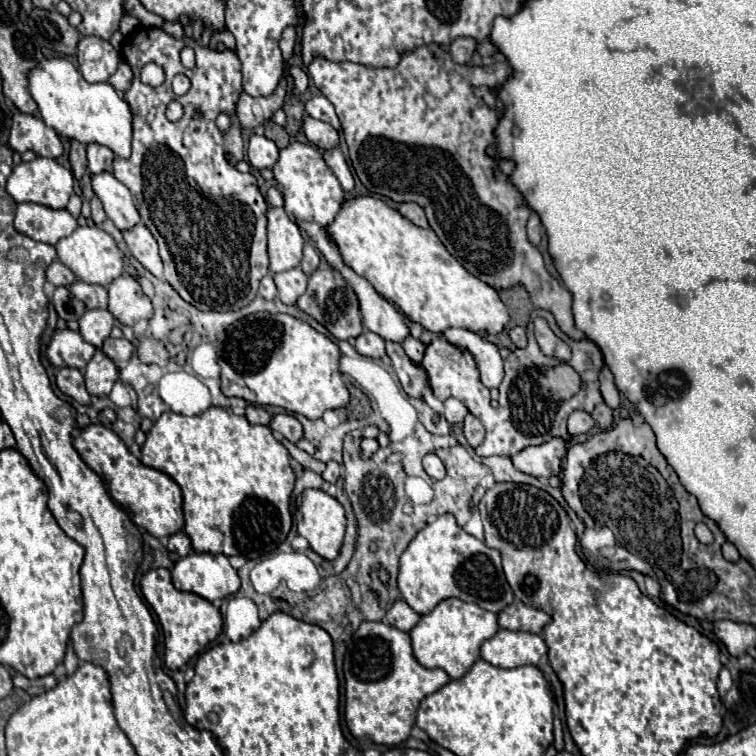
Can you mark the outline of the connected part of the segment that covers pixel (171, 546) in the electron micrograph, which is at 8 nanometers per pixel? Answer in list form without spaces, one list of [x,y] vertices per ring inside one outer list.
[[[175,532],[175,534],[171,534],[171,536],[167,538],[167,542],[165,542],[165,548],[167,548],[169,552],[179,552],[181,556],[191,554],[191,542],[189,542],[189,538],[185,536],[185,532]]]

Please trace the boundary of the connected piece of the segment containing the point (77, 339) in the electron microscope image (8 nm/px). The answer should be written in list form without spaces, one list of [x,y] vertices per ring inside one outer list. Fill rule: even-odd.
[[[69,328],[55,330],[45,350],[47,360],[53,366],[69,366],[77,370],[83,370],[93,354],[95,354],[95,348],[87,344],[79,332],[73,332]]]

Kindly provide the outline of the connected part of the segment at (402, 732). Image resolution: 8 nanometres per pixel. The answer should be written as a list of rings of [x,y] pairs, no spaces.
[[[361,622],[345,654],[345,722],[355,738],[367,736],[375,744],[397,746],[409,738],[421,698],[433,694],[449,682],[441,670],[421,666],[413,652],[407,632],[383,622]]]

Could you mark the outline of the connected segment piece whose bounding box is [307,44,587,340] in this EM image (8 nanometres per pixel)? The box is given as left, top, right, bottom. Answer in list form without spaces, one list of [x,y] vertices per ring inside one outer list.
[[[439,44],[419,46],[411,52],[403,52],[395,68],[371,68],[365,64],[353,62],[331,62],[323,56],[307,66],[315,86],[323,90],[329,102],[335,106],[335,112],[343,126],[343,138],[349,146],[351,164],[373,194],[387,196],[395,202],[417,202],[423,206],[429,226],[435,230],[443,246],[479,280],[491,288],[509,288],[513,284],[523,284],[531,296],[533,306],[551,310],[557,318],[559,328],[573,340],[587,338],[573,324],[571,302],[573,296],[563,288],[543,266],[541,252],[527,240],[525,222],[531,214],[529,204],[523,200],[523,194],[511,182],[511,172],[515,162],[509,158],[489,156],[487,148],[497,144],[497,124],[503,118],[503,102],[497,100],[495,108],[489,108],[483,98],[475,94],[475,88],[487,86],[491,90],[501,90],[503,84],[513,76],[513,68],[507,60],[499,60],[491,66],[471,66],[457,64],[451,60],[447,50]]]

